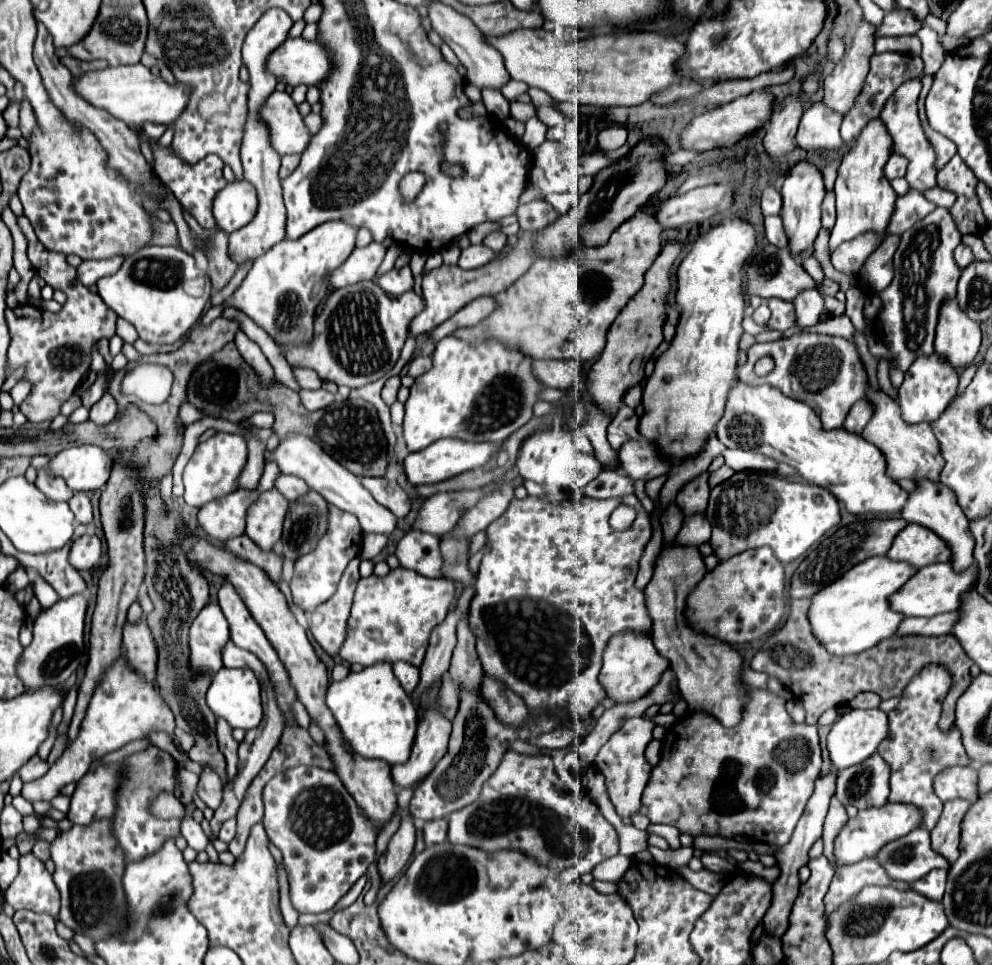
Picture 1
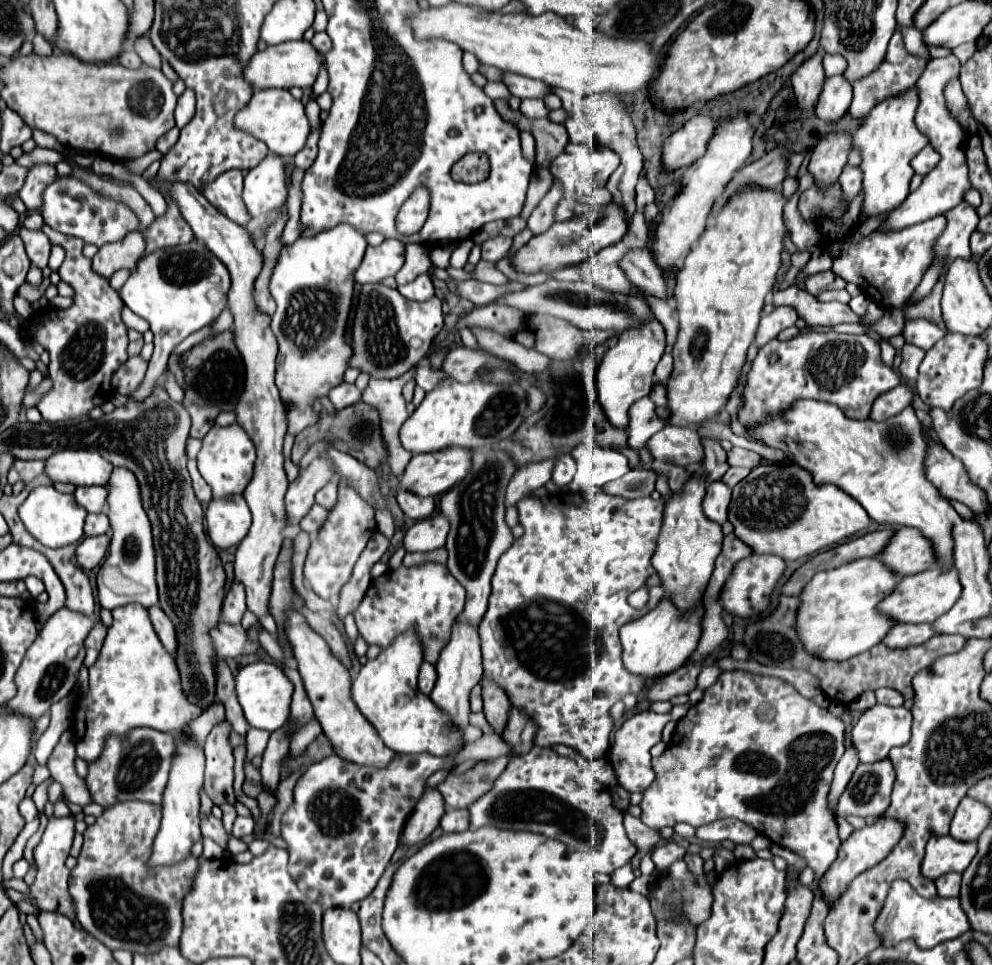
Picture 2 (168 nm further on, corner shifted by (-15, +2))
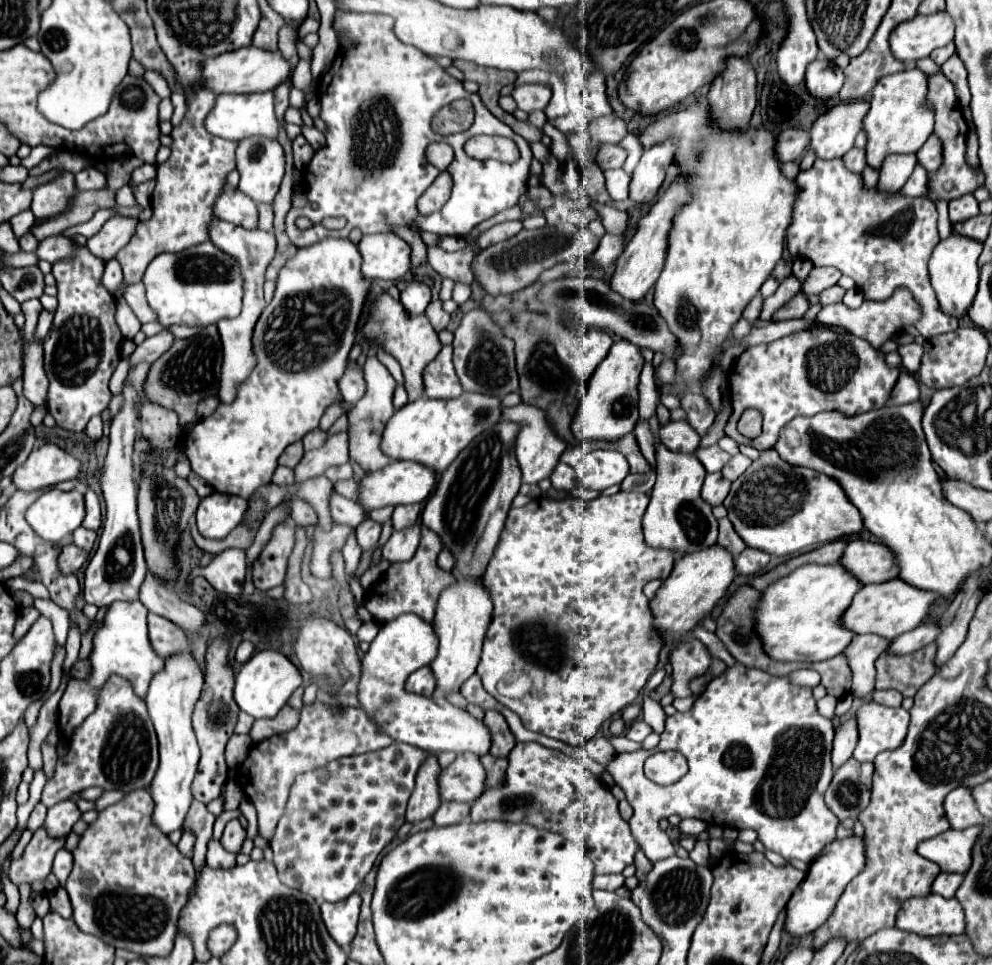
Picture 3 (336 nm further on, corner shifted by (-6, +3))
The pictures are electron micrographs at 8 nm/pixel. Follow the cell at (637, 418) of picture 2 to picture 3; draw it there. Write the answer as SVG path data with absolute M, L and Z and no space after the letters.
M651 362L645 364L637 390L639 390L639 422L643 422L643 420L649 420L651 416L655 416L655 408L657 408L657 402L659 402Z

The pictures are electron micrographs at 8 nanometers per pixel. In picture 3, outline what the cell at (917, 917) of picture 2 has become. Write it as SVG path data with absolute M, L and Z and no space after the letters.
M939 894L903 900L897 912L895 926L899 930L913 932L919 936L963 934L965 932L963 906L955 898L947 900Z

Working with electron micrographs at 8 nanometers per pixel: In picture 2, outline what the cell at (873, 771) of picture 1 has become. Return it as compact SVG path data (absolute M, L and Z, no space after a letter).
M888 759L870 765L860 763L838 799L836 815L842 819L848 815L880 817L884 809L888 809L894 777L896 775Z

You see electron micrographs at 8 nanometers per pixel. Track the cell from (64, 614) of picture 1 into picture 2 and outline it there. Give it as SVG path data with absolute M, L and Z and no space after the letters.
M62 607L58 609L42 627L36 641L28 647L22 665L16 671L16 695L4 703L2 711L6 713L20 713L30 719L38 719L40 715L50 711L50 705L60 701L64 695L68 695L76 681L78 671L84 663L84 639L88 631L92 629L94 621L82 613L72 613L70 609Z

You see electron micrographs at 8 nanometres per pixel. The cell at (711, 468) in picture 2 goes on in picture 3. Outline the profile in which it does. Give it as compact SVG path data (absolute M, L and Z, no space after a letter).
M685 392L681 396L681 408L687 412L687 422L697 430L697 434L707 436L715 414L705 396L699 392Z

